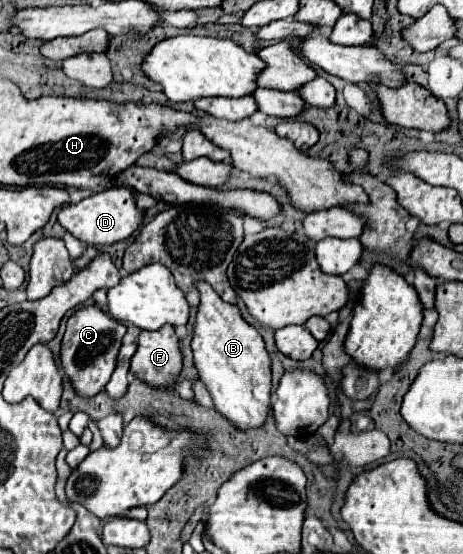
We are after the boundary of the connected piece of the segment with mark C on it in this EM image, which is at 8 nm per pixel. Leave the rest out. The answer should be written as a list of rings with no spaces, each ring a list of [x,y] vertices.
[[[84,305],[68,319],[66,333],[62,337],[60,359],[64,373],[72,379],[72,385],[80,397],[94,397],[106,387],[116,367],[116,355],[124,333],[126,325],[106,315],[98,305]]]

